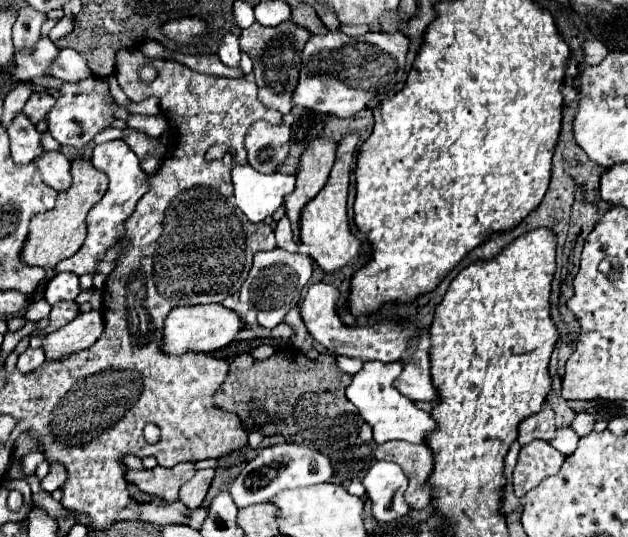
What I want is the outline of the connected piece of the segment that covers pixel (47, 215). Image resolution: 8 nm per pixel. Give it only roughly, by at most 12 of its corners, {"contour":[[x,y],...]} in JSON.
{"contour":[[83,158],[55,208],[31,218],[21,260],[45,270],[83,246],[107,178]]}

